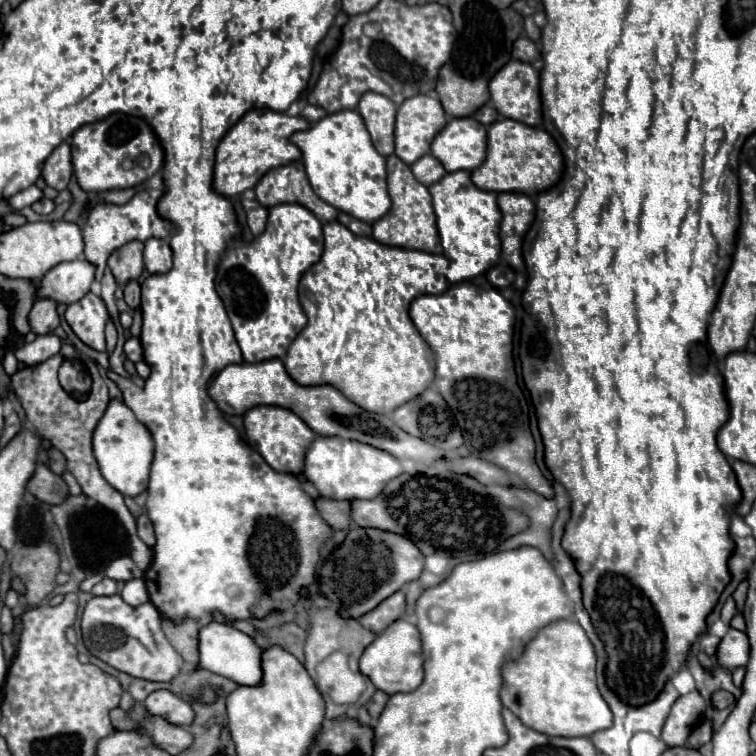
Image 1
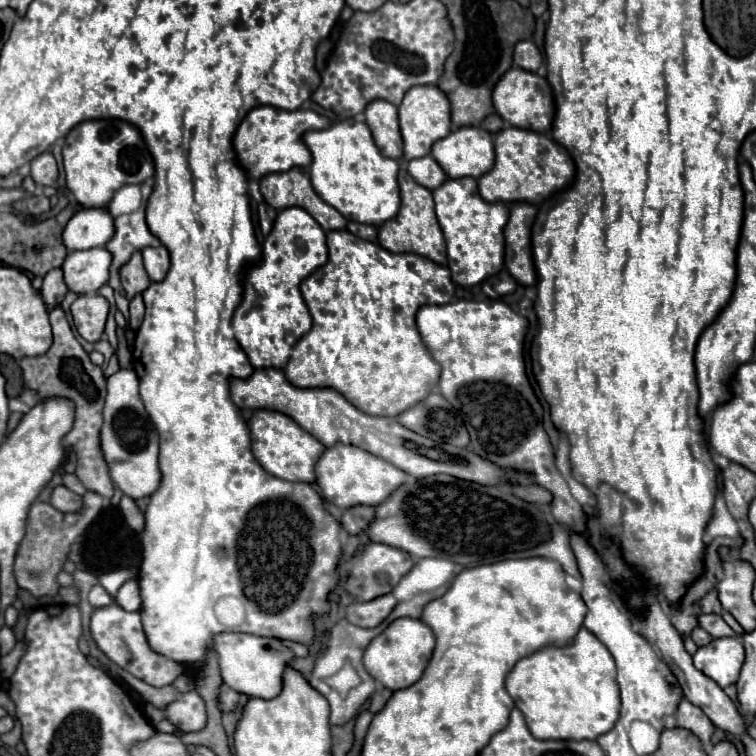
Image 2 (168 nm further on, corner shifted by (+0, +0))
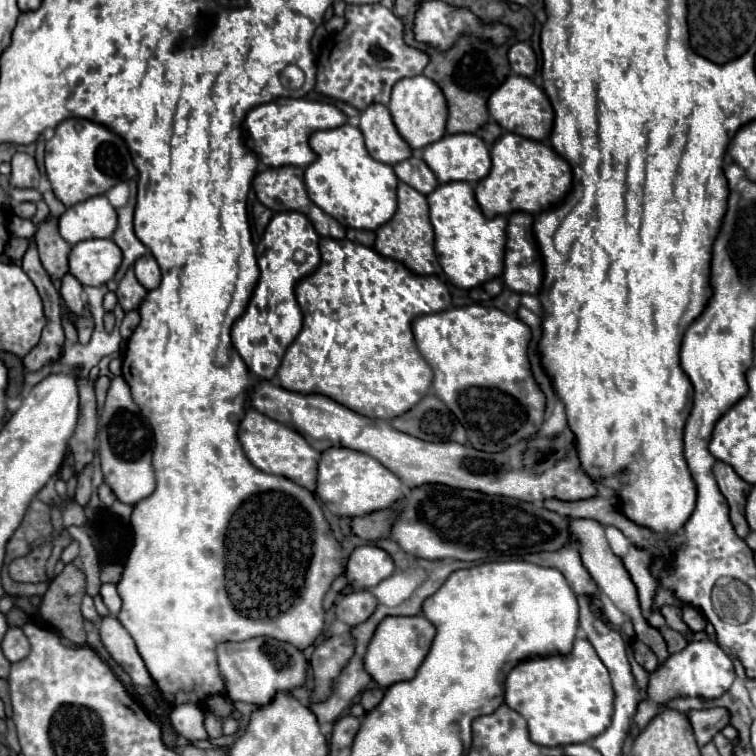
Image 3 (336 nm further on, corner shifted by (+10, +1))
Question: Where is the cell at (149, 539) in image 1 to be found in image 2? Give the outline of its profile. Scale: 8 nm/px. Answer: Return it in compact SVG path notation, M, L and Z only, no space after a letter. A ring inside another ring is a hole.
M123 496L121 502L119 502L119 508L121 508L123 516L125 516L125 522L127 522L135 532L141 532L145 520L143 520L143 512L137 508L137 504L133 502L133 498Z

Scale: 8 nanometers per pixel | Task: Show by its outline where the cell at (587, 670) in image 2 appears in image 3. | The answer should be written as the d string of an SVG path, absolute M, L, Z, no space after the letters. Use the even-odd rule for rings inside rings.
M575 639L573 651L565 657L533 657L515 665L505 681L505 703L527 721L533 743L545 747L585 743L609 727L613 687L593 645L587 639Z

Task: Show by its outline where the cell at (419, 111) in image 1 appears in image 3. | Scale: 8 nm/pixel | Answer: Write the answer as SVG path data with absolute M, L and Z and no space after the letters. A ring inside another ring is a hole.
M425 75L401 79L395 83L391 93L389 111L393 117L393 123L401 137L409 143L413 151L421 151L425 145L439 141L445 135L445 121L447 121L447 103L441 93L441 89L427 79Z

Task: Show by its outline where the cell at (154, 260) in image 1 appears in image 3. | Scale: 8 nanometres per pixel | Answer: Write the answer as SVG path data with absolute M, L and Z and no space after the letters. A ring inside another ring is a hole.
M145 253L141 259L137 259L133 267L135 267L135 275L137 275L139 283L145 289L159 287L161 271L159 271L159 265L157 265L157 261L155 261L155 257L151 253Z

